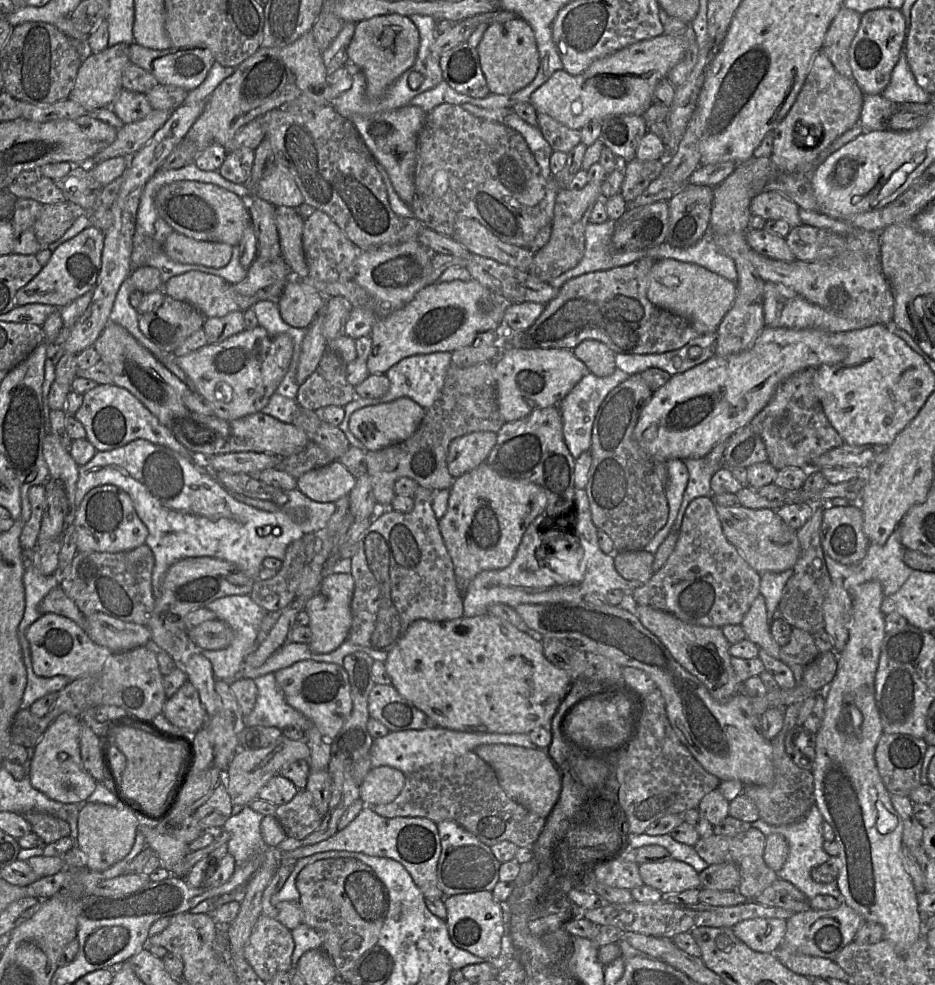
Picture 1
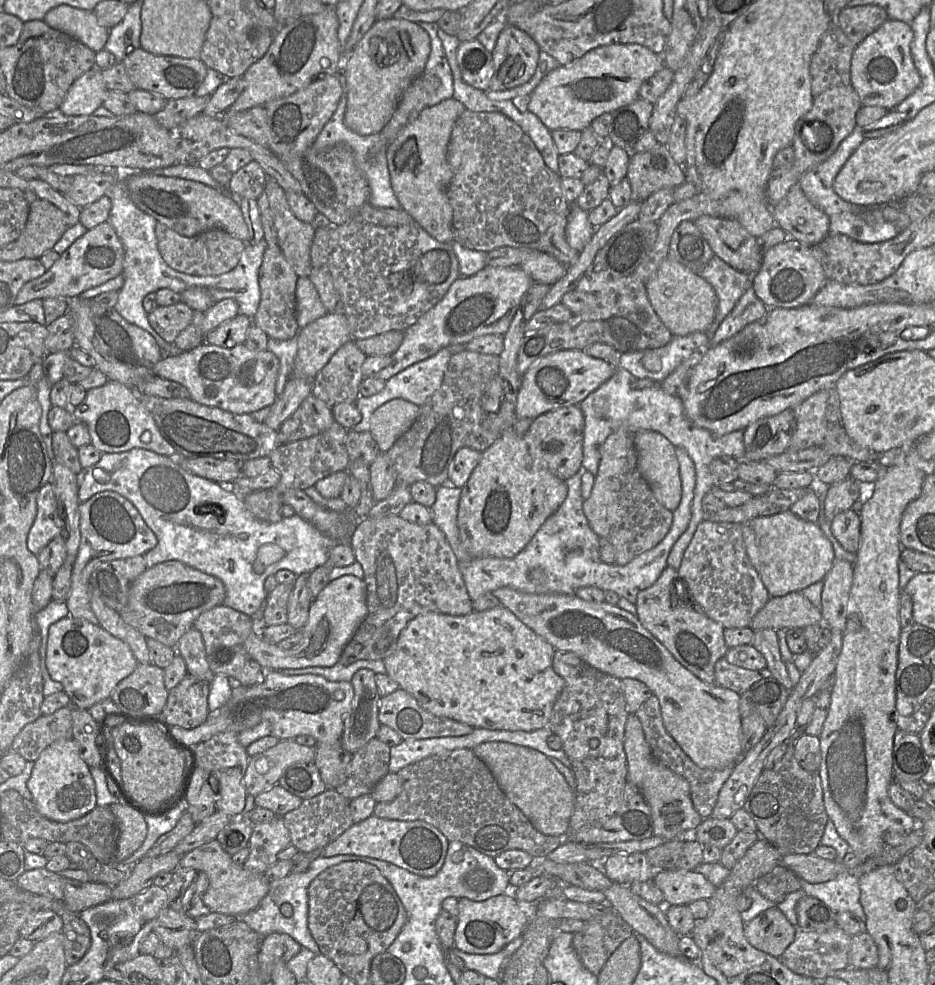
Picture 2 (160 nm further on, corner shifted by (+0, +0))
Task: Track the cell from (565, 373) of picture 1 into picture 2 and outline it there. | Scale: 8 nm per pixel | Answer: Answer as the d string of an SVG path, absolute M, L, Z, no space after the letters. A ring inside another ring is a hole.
M563 350L537 360L521 376L516 402L516 420L534 419L552 410L579 405L615 372L615 365L587 355L582 350Z

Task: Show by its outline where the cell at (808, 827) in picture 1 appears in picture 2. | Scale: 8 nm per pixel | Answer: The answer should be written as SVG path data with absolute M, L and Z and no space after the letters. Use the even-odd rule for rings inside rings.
M842 873L836 878L822 883L801 880L801 889L806 895L822 901L835 913L847 911L863 921L866 919L860 903L859 877L854 874Z

